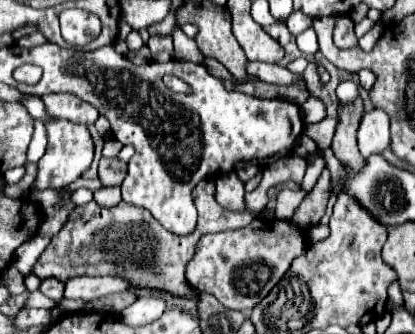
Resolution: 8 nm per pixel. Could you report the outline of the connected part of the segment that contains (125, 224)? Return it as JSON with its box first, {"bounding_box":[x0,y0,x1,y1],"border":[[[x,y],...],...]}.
{"bounding_box":[34,152,306,300],"border":[[[288,152],[284,158],[268,164],[264,168],[264,178],[260,186],[254,192],[246,194],[246,206],[248,212],[230,212],[226,208],[220,208],[220,204],[214,198],[214,180],[206,178],[202,180],[194,190],[194,206],[198,210],[198,226],[188,236],[176,236],[162,228],[158,220],[144,208],[120,202],[112,208],[102,208],[96,202],[90,202],[86,206],[78,206],[64,228],[50,240],[42,256],[34,264],[34,274],[38,278],[58,278],[62,282],[68,282],[70,278],[78,276],[116,276],[130,282],[130,288],[152,288],[152,290],[166,290],[180,298],[194,298],[200,300],[200,290],[196,290],[188,278],[186,278],[186,266],[194,256],[198,240],[208,232],[224,232],[224,230],[238,230],[254,218],[254,214],[260,214],[260,210],[266,206],[266,192],[268,188],[292,180],[302,182],[306,172],[306,160],[300,158],[296,152]]]}

